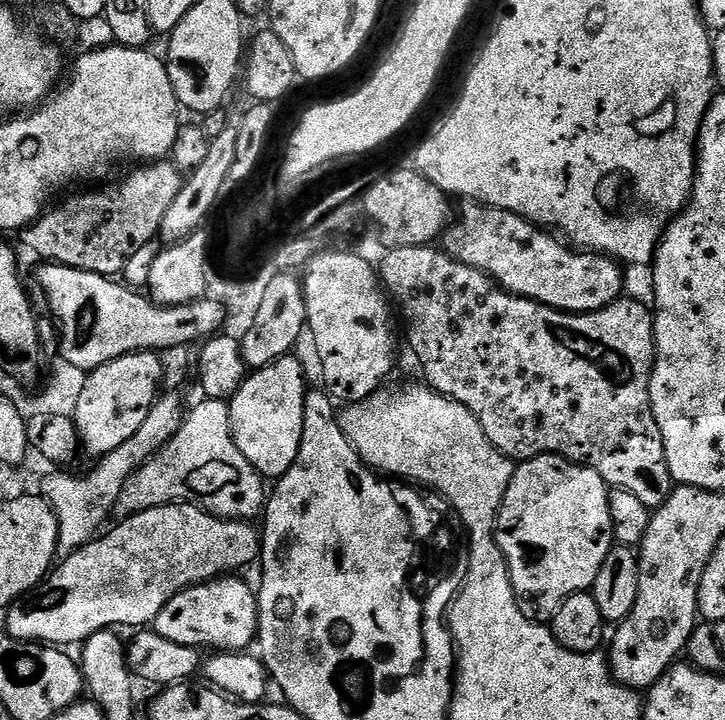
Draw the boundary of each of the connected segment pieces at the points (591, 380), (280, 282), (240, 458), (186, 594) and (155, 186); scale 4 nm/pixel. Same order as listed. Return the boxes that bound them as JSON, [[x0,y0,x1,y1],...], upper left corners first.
[[378,246,674,509],[240,274,308,369],[115,398,268,522],[154,574,260,652],[23,162,182,277]]

